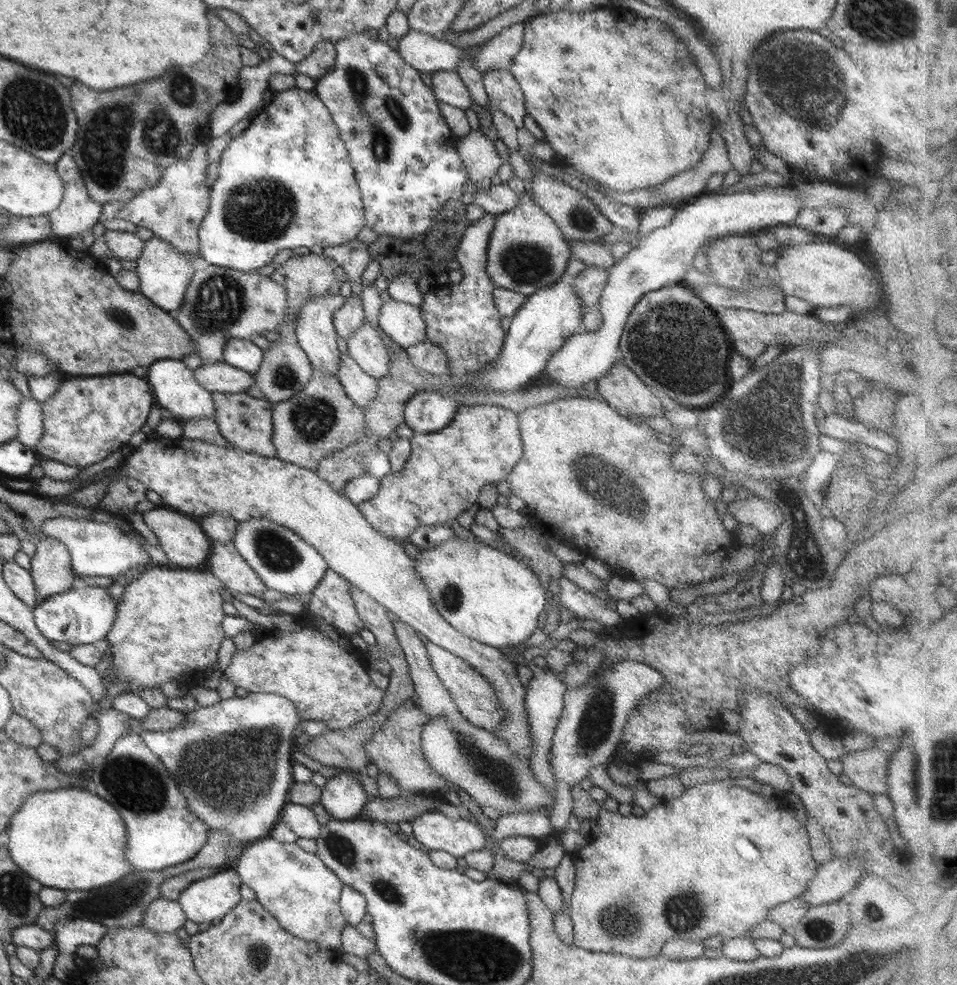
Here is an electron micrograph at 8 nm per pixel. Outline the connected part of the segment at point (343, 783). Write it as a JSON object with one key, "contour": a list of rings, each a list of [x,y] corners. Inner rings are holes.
{"contour":[[[343,769],[335,777],[327,779],[326,786],[321,789],[320,803],[334,820],[351,821],[358,818],[371,798],[355,773]]]}

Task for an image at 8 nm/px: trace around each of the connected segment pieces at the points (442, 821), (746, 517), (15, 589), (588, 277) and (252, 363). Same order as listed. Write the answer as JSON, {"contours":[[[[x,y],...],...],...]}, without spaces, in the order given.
{"contours":[[[[438,810],[418,815],[411,825],[420,844],[456,858],[487,846],[485,834],[477,825],[465,819],[452,820]]],[[[752,494],[746,500],[737,499],[736,502],[730,503],[727,511],[738,523],[754,526],[764,536],[770,537],[785,520],[784,513],[772,500],[758,498]]],[[[14,561],[3,562],[3,579],[14,596],[26,606],[34,607],[37,600],[41,600],[31,572],[21,568]]],[[[586,266],[573,278],[573,287],[583,306],[591,309],[598,305],[609,277],[609,268]]],[[[229,338],[224,345],[223,361],[254,375],[262,364],[263,350],[252,340]]]]}

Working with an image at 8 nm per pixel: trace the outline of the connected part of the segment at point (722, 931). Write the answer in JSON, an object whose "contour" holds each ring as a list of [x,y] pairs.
{"contour":[[[734,775],[722,781],[712,779],[685,788],[678,798],[647,810],[641,817],[634,814],[623,816],[606,811],[601,804],[598,813],[593,815],[600,827],[600,835],[597,839],[589,839],[583,849],[571,855],[575,866],[575,885],[568,914],[573,924],[573,946],[594,953],[618,953],[630,958],[648,958],[660,955],[662,946],[674,938],[692,943],[703,943],[706,938],[714,936],[720,936],[723,940],[744,939],[752,928],[768,918],[768,913],[776,906],[803,896],[809,882],[816,876],[817,868],[821,865],[814,859],[810,850],[808,831],[800,825],[785,797],[759,795],[752,790],[734,785],[732,779]]]}

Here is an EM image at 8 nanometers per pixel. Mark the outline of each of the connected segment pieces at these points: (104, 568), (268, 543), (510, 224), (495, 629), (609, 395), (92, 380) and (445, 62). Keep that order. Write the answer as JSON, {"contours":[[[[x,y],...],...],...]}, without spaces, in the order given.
{"contours":[[[[56,517],[45,520],[38,528],[42,534],[61,540],[67,546],[71,554],[74,580],[77,583],[81,583],[80,576],[117,578],[127,574],[128,570],[132,570],[132,568],[151,564],[150,557],[142,545],[132,535],[126,535],[116,523]]],[[[252,518],[238,523],[232,541],[244,561],[264,581],[267,588],[273,588],[287,596],[311,595],[329,570],[328,564],[313,546],[304,542],[295,532],[267,518]]],[[[522,192],[516,208],[496,215],[494,219],[487,248],[486,270],[496,288],[528,296],[565,276],[567,262],[571,257],[569,243],[554,220]]],[[[459,537],[444,541],[444,543],[440,543],[438,547],[432,547],[431,549],[426,550],[420,549],[420,551],[421,553],[417,556],[417,560],[414,561],[414,564],[416,564],[416,567],[414,567],[416,568],[416,574],[423,579],[425,585],[429,588],[431,599],[434,601],[436,610],[440,613],[440,616],[444,617],[448,624],[452,625],[456,630],[459,630],[463,635],[477,640],[482,644],[502,650],[520,644],[523,640],[526,640],[526,638],[530,638],[532,632],[534,632],[536,628],[539,628],[538,616],[540,616],[540,612],[544,612],[546,595],[544,594],[544,589],[540,585],[540,581],[535,573],[523,562],[516,560],[501,549],[494,549],[490,545],[484,545],[480,540],[476,543],[474,541],[465,541]]],[[[623,361],[597,380],[597,392],[618,414],[632,421],[640,420],[637,416],[662,417],[665,414],[660,399]]],[[[132,372],[104,376],[66,376],[52,398],[40,402],[43,408],[44,433],[34,453],[78,470],[102,462],[110,454],[129,444],[131,436],[141,430],[147,422],[154,400],[149,382]]],[[[415,29],[402,36],[395,48],[412,68],[422,74],[457,71],[461,63],[459,60],[463,58],[463,49]]]]}

